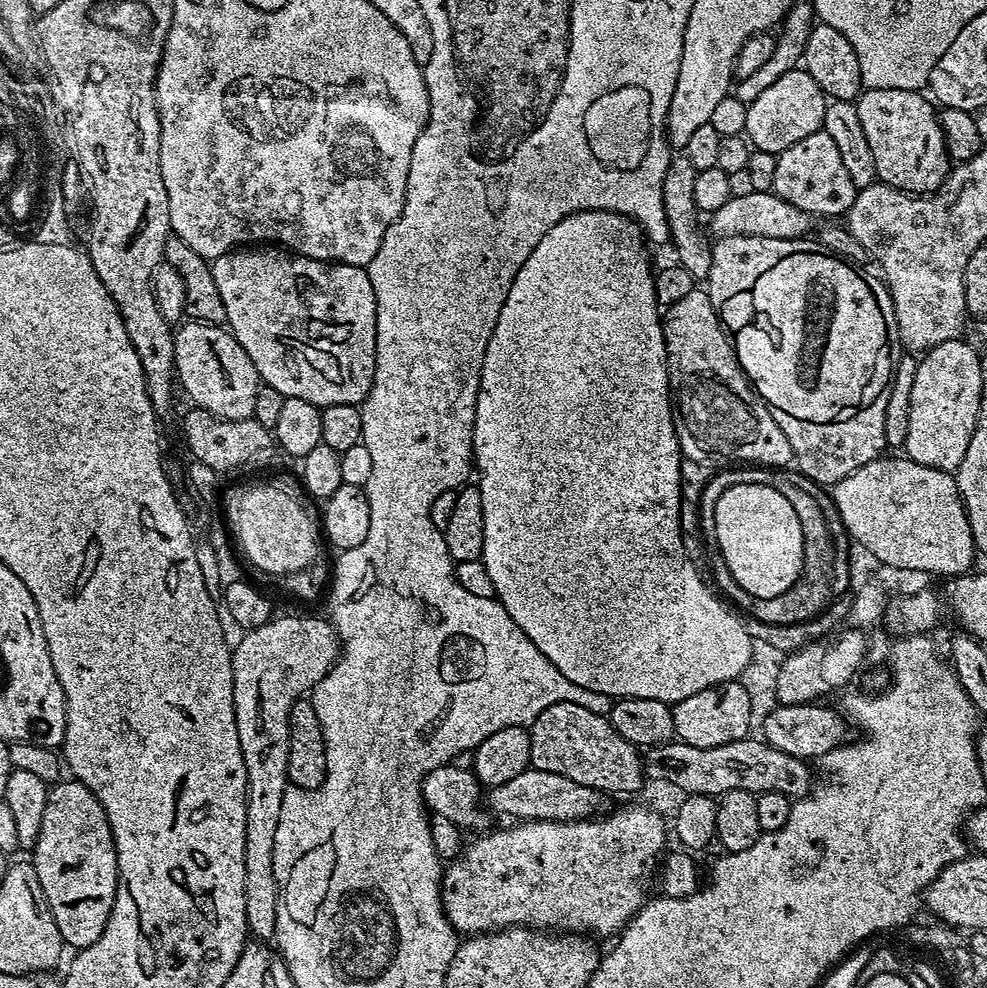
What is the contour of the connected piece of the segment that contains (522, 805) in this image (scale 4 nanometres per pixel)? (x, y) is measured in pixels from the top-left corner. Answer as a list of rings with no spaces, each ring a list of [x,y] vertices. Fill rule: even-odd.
[[[528,767],[515,778],[487,791],[486,804],[498,814],[510,816],[512,820],[574,821],[591,819],[603,811],[605,795],[592,787],[582,786],[565,778],[562,774]]]

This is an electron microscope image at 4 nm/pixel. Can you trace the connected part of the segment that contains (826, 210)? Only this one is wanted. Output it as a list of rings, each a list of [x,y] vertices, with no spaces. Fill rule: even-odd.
[[[822,130],[809,134],[802,138],[802,142],[794,142],[794,146],[779,152],[776,160],[771,191],[790,202],[790,206],[798,206],[798,210],[813,218],[843,217],[850,210],[858,190],[854,182],[850,182],[850,174],[838,155],[838,145],[834,143],[834,138],[830,138],[830,134]]]

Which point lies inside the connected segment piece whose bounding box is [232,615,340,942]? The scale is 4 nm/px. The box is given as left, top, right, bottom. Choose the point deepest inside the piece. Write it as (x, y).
(272, 665)

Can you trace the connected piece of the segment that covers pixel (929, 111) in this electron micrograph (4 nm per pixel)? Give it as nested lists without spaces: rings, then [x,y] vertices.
[[[864,88],[855,106],[874,154],[879,183],[909,194],[931,194],[943,186],[950,171],[950,157],[937,109],[923,91]]]

